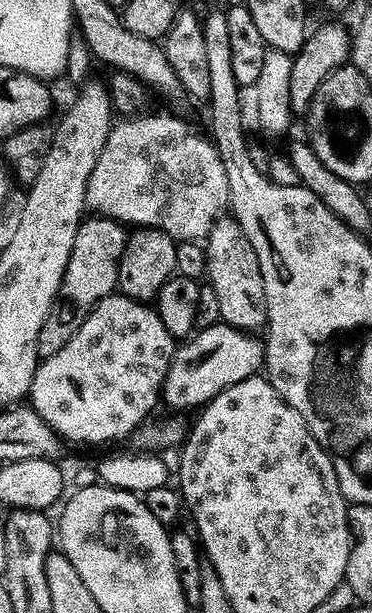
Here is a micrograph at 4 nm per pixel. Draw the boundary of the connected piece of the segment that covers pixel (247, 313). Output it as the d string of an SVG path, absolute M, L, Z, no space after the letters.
M222 218L212 227L206 241L208 247L207 283L218 294L223 323L240 332L256 334L268 323L266 286L262 282L262 270L246 234L234 218Z

